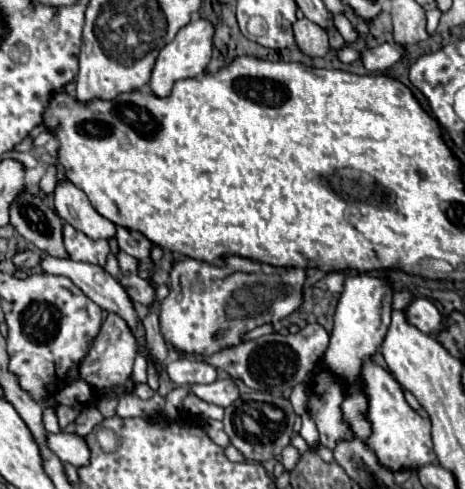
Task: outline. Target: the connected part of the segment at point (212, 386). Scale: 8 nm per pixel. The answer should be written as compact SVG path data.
M230 377L216 379L214 383L206 383L206 385L192 385L192 393L202 401L218 407L228 407L230 403L234 403L234 399L240 397L240 391Z

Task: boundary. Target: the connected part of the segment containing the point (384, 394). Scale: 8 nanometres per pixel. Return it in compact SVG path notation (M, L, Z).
M366 361L360 373L364 381L364 391L368 395L368 419L372 423L372 437L368 439L368 445L376 451L380 463L388 467L390 471L402 471L402 469L416 469L420 465L428 465L436 461L436 453L432 449L430 439L430 421L422 419L418 411L414 411L402 393L402 387L392 377L390 371L382 369L380 365Z

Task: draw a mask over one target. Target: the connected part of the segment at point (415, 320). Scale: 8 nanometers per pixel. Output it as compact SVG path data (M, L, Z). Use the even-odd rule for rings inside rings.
M414 297L406 309L406 321L426 335L436 335L442 329L442 313L426 297Z

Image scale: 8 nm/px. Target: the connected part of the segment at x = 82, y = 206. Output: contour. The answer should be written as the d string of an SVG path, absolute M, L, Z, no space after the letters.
M64 179L54 189L54 207L60 219L74 225L78 231L86 233L92 239L110 239L116 235L116 225L102 217L92 203L88 201L86 193L74 187L68 179Z

